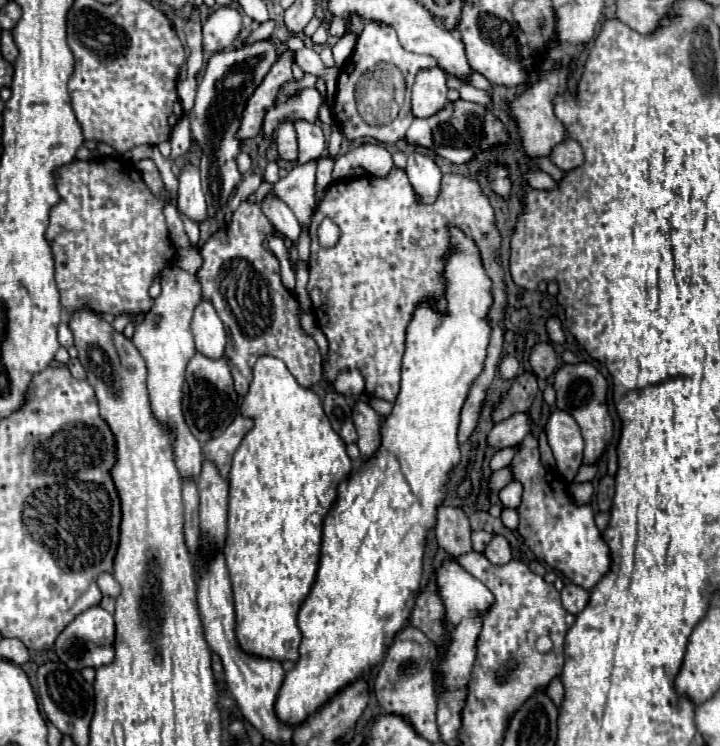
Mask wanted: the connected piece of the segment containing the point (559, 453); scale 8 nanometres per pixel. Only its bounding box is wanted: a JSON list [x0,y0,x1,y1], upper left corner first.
[546,410,584,482]

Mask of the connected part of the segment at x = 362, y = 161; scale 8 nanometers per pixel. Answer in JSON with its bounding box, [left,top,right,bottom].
[332,142,392,180]

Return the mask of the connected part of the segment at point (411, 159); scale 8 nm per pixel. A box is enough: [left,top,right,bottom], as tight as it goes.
[406,152,442,204]

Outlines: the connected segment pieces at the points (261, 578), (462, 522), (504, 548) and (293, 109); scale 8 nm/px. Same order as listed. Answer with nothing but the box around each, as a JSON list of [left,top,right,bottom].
[[224,356,352,660],[436,504,470,554],[484,536,512,564],[264,88,322,138]]

